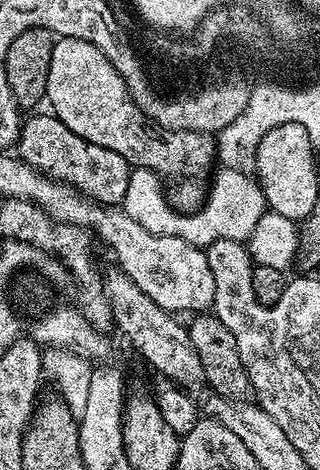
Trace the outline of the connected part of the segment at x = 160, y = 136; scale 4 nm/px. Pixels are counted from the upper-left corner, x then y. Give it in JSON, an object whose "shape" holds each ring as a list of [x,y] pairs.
{"shape":[[[83,35],[64,36],[56,40],[54,50],[50,54],[50,74],[46,74],[46,90],[44,95],[46,97],[46,104],[52,107],[49,108],[51,115],[57,116],[62,122],[62,126],[66,126],[66,130],[74,130],[74,134],[78,134],[78,138],[86,138],[86,142],[94,142],[94,146],[106,146],[106,150],[114,150],[114,154],[122,154],[122,158],[126,158],[126,162],[132,168],[145,168],[151,172],[158,173],[161,178],[169,178],[168,176],[204,176],[211,170],[212,160],[214,164],[214,161],[217,159],[216,141],[211,135],[203,132],[170,132],[157,126],[155,123],[149,122],[146,116],[146,121],[144,121],[144,116],[140,113],[141,105],[129,98],[123,78],[119,76],[118,71],[107,60],[106,55],[102,54],[101,50],[98,50],[91,40],[85,40]]]}

